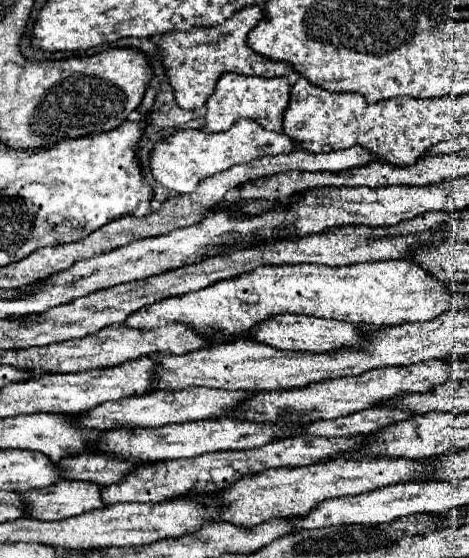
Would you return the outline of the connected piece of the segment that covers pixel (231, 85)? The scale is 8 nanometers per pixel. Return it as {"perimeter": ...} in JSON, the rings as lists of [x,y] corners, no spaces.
{"perimeter":[[[222,74],[216,82],[214,94],[206,102],[206,132],[224,132],[236,120],[250,118],[264,126],[266,130],[282,130],[282,114],[288,106],[290,82],[282,78],[262,78],[262,76],[240,76],[240,74]]]}

